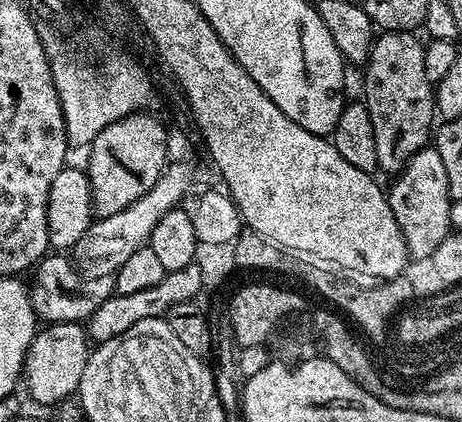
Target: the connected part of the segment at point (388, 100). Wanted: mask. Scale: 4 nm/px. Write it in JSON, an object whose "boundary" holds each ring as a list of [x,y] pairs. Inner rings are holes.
{"boundary":[[[384,31],[371,46],[371,52],[365,64],[367,72],[363,75],[363,99],[365,109],[373,121],[373,145],[377,145],[379,171],[394,177],[403,170],[403,166],[416,155],[422,147],[428,146],[433,139],[433,128],[437,123],[435,109],[435,87],[425,77],[425,46],[418,34],[409,31]]]}

